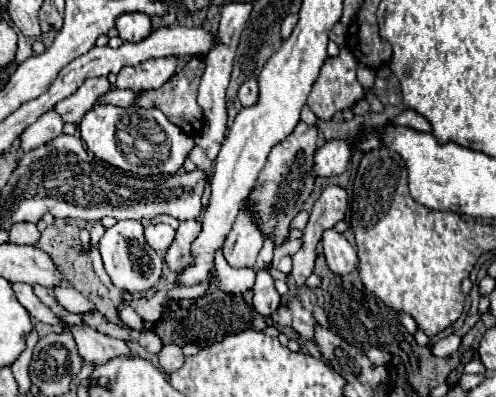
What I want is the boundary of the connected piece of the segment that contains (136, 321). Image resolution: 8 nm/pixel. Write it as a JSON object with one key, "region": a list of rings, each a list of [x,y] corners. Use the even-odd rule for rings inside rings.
{"region":[[[125,307],[125,309],[121,309],[119,315],[121,315],[121,321],[123,321],[127,327],[131,327],[133,331],[139,331],[139,333],[145,333],[145,331],[147,331],[143,319],[133,311],[133,307]]]}

